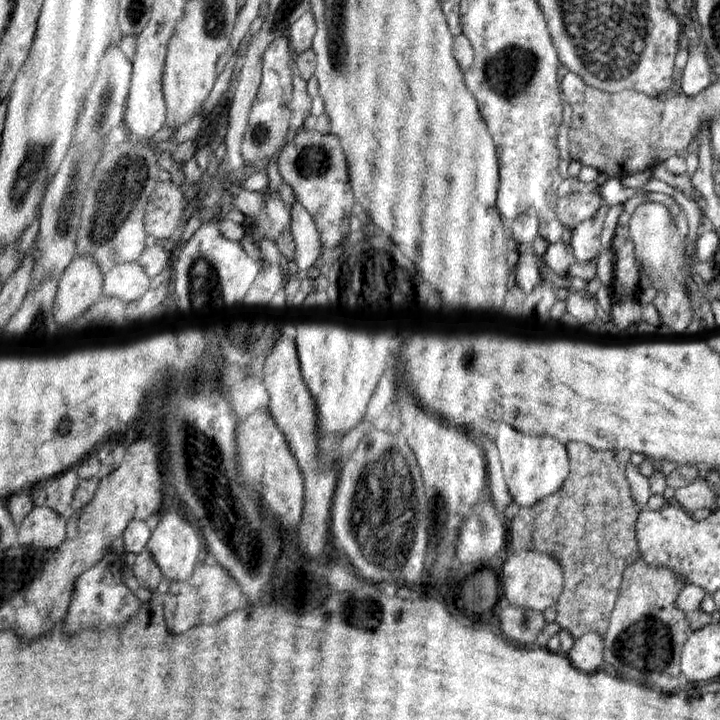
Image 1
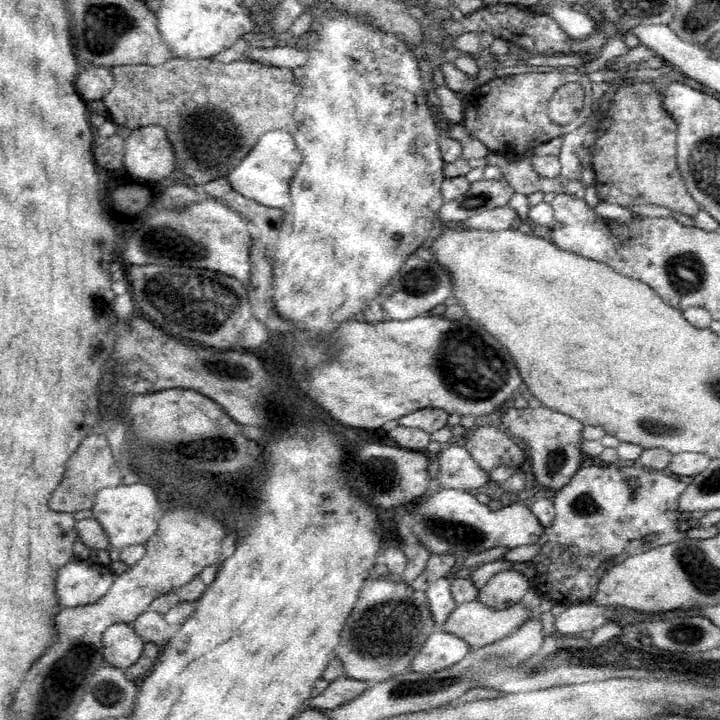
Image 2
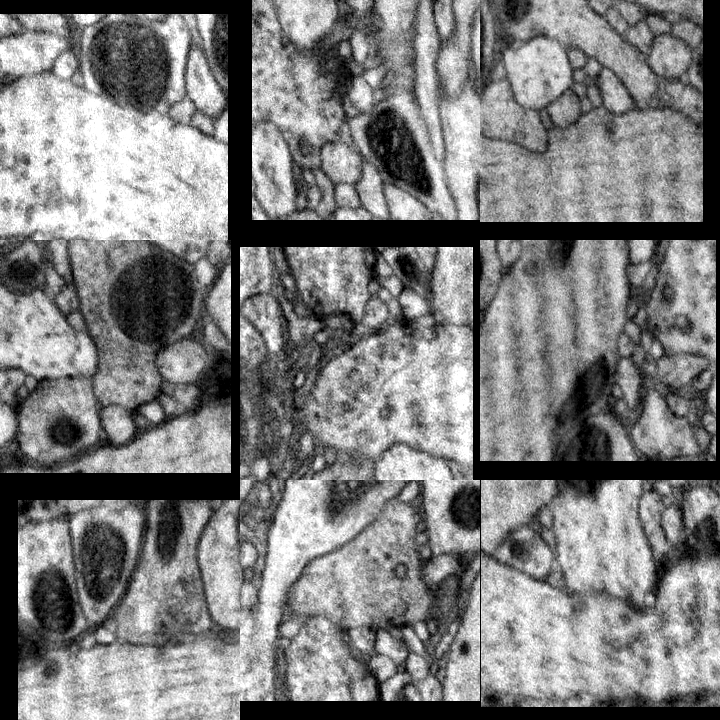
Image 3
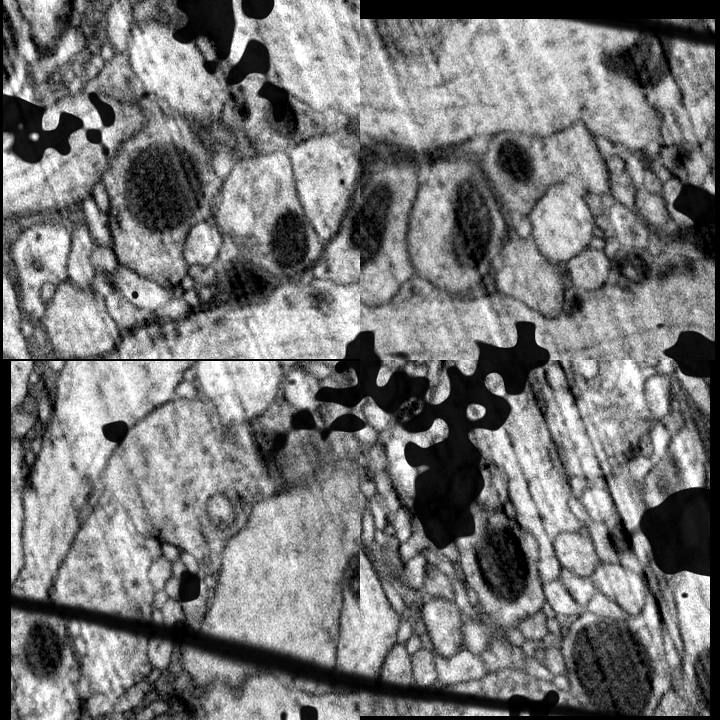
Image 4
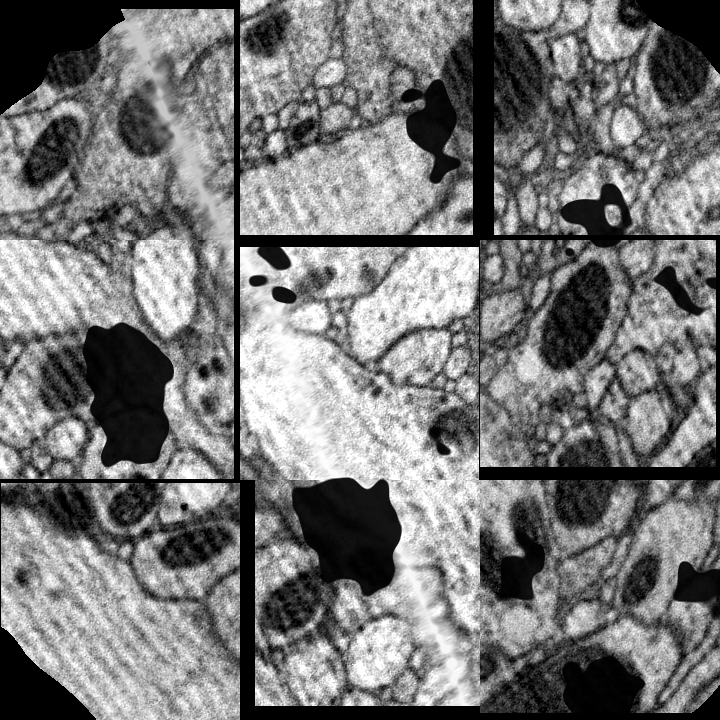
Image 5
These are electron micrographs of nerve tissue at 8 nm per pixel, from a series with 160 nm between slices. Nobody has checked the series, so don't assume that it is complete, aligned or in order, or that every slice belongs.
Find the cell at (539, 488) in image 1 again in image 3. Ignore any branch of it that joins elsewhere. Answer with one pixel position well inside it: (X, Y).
(406, 474)

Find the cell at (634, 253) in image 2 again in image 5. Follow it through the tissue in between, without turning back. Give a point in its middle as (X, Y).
(530, 0)

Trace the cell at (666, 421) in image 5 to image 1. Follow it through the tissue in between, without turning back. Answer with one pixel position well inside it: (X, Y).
(81, 284)

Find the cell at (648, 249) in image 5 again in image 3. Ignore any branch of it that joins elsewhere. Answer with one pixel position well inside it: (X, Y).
(267, 158)

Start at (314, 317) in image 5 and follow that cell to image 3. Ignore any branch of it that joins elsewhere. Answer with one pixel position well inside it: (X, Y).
(524, 550)

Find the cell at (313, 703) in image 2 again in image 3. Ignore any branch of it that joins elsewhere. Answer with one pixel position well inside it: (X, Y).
(202, 88)

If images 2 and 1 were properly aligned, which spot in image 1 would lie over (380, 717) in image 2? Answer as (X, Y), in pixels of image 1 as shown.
(11, 324)

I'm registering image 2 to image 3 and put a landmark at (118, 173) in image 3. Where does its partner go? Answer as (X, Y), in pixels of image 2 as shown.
(281, 601)

